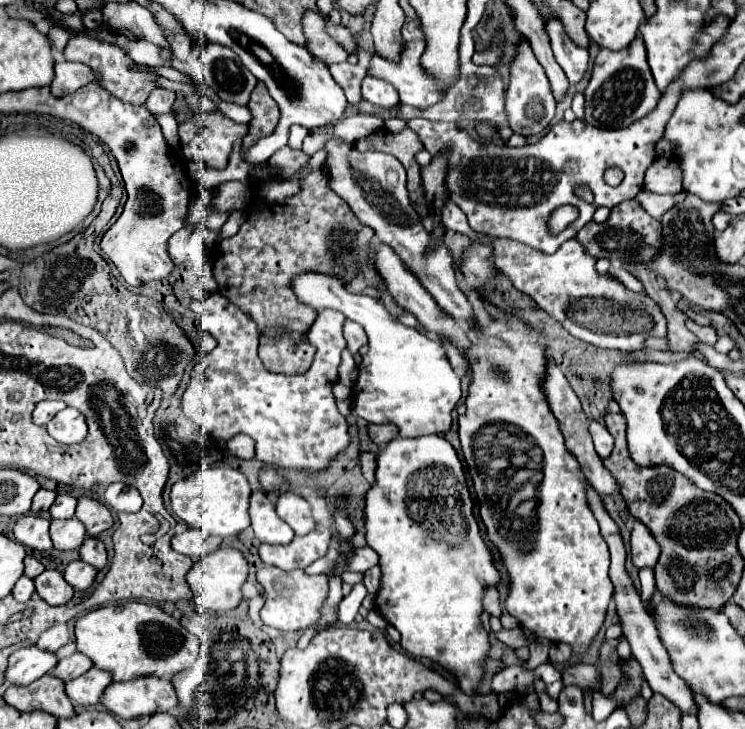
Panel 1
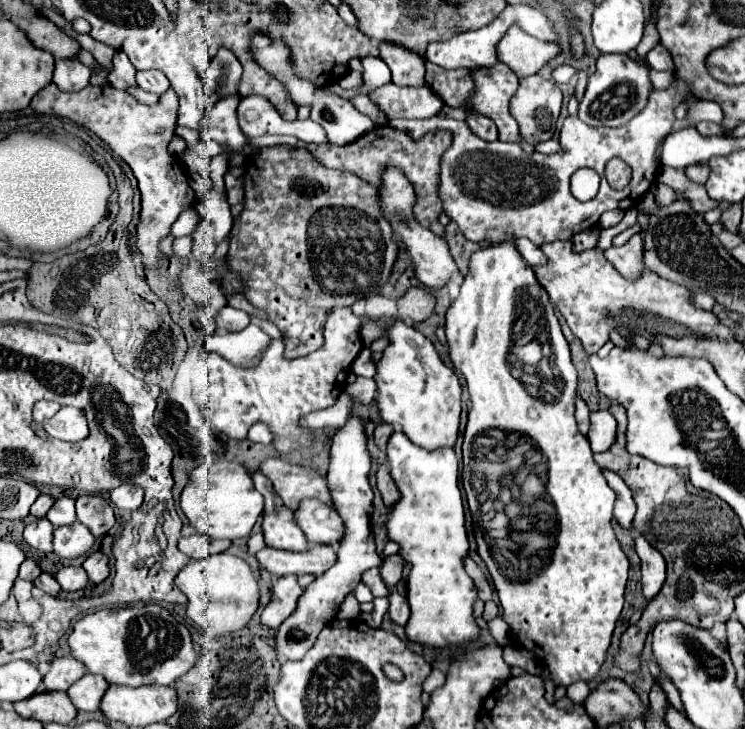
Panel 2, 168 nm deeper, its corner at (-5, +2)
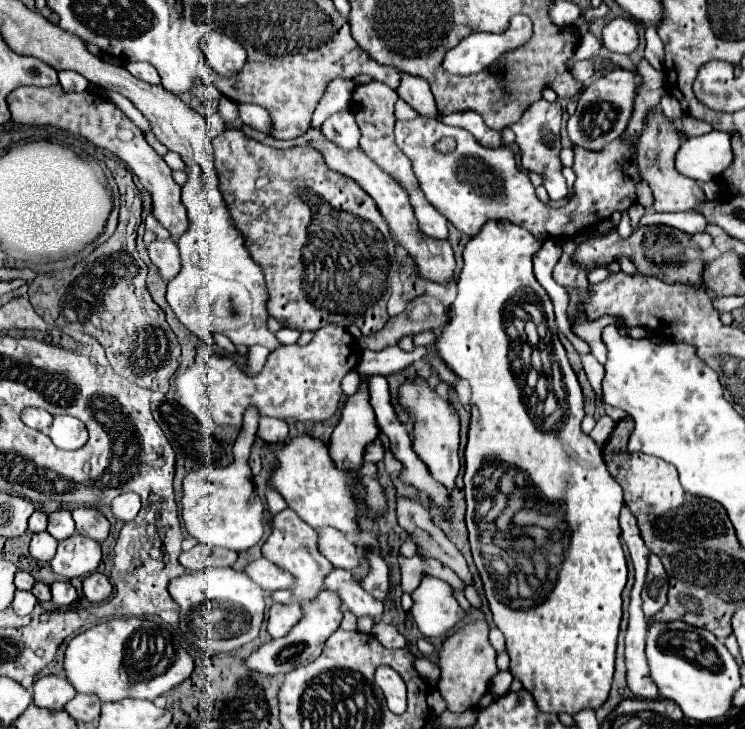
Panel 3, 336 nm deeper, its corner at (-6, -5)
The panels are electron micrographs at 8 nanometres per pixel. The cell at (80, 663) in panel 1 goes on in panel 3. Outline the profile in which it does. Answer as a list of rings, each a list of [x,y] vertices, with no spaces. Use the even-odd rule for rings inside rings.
[[[43,676],[35,682],[33,688],[33,704],[49,710],[63,710],[65,704],[75,696],[75,686],[67,680],[67,676]]]

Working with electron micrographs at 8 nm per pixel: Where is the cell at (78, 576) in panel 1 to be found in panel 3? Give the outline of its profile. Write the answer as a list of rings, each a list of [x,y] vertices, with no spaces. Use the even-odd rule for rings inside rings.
[[[63,580],[51,584],[51,594],[53,594],[51,600],[53,600],[57,606],[69,606],[71,602],[77,600],[77,590],[75,590],[75,586],[71,586],[69,582],[63,582]]]

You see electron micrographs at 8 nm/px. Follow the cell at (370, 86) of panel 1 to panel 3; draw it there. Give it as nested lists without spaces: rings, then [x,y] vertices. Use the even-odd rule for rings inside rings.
[[[397,100],[397,104],[395,104],[395,118],[397,120],[411,120],[411,118],[417,118],[419,114],[405,102],[405,100]]]

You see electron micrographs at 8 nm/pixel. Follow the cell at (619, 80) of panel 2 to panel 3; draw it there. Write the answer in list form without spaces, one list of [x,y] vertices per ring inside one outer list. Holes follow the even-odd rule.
[[[617,68],[589,84],[577,100],[577,110],[575,114],[567,120],[567,132],[573,144],[583,146],[587,150],[599,150],[599,146],[619,138],[629,124],[631,118],[631,108],[635,104],[635,92],[637,92],[637,82],[631,72]]]

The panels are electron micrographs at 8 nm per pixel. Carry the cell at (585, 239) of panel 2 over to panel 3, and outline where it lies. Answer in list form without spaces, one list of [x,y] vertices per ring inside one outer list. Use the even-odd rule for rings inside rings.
[[[573,240],[563,242],[563,256],[559,258],[559,262],[553,270],[553,278],[561,286],[587,288],[587,270],[579,268],[579,264],[571,264],[571,256],[575,254],[575,248],[577,248],[577,244]]]

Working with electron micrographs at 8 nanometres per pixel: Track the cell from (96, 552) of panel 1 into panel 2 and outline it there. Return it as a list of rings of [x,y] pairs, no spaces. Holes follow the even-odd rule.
[[[100,551],[90,553],[82,567],[86,569],[88,579],[92,583],[102,583],[108,577],[108,573],[110,573],[110,569],[108,569],[108,557],[104,553],[100,553]]]

